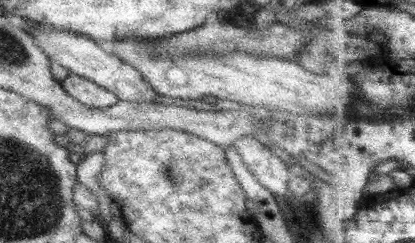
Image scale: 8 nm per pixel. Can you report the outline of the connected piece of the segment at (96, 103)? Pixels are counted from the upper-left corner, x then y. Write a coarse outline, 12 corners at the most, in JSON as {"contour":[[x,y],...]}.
{"contour":[[70,73],[62,86],[87,108],[120,101],[114,93]]}

